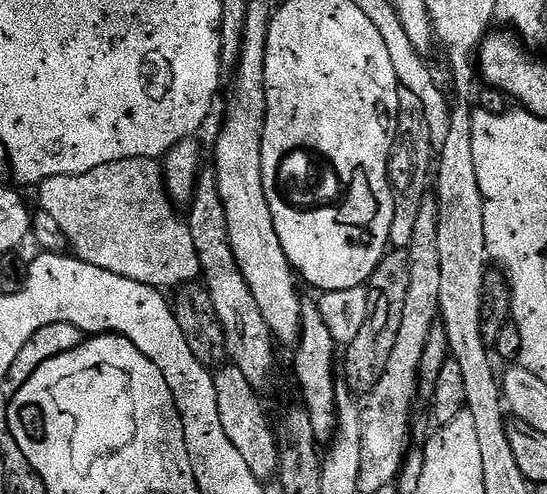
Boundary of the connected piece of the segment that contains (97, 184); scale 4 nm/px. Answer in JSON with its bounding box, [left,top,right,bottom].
[39,158,201,288]

